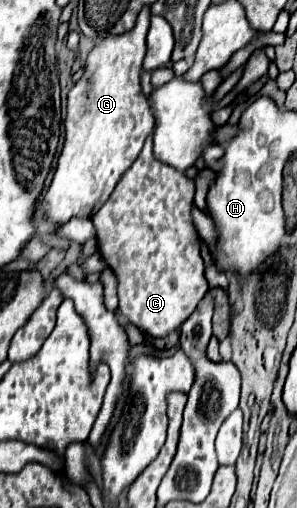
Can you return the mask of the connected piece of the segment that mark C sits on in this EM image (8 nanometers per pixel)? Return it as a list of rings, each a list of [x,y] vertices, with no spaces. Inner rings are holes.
[[[150,134],[140,156],[122,176],[108,202],[92,216],[92,222],[98,230],[98,250],[108,268],[118,278],[120,312],[152,338],[162,338],[178,330],[196,310],[202,296],[208,292],[208,282],[204,278],[204,260],[200,256],[202,244],[192,222],[192,204],[194,180],[190,180],[184,172],[174,170],[172,166],[164,166],[154,158]]]

